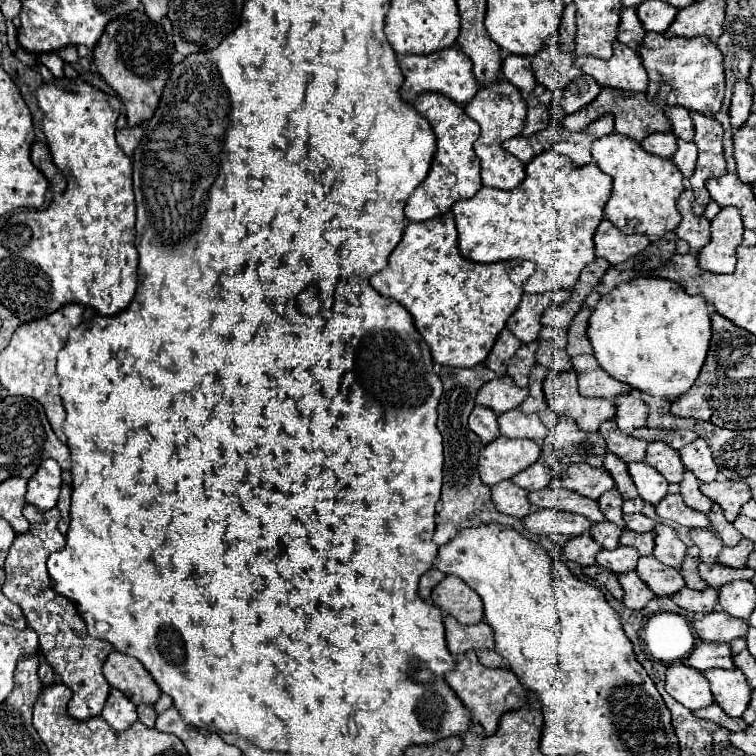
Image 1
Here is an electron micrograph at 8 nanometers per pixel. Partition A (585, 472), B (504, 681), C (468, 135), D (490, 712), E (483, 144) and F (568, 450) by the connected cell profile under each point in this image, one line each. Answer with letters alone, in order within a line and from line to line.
A
B D
C
E
F

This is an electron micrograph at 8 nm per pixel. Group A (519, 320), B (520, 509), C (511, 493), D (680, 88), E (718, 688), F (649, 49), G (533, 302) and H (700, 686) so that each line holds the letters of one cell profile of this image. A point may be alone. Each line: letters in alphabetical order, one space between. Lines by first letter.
A G
B C
D F
E
H

